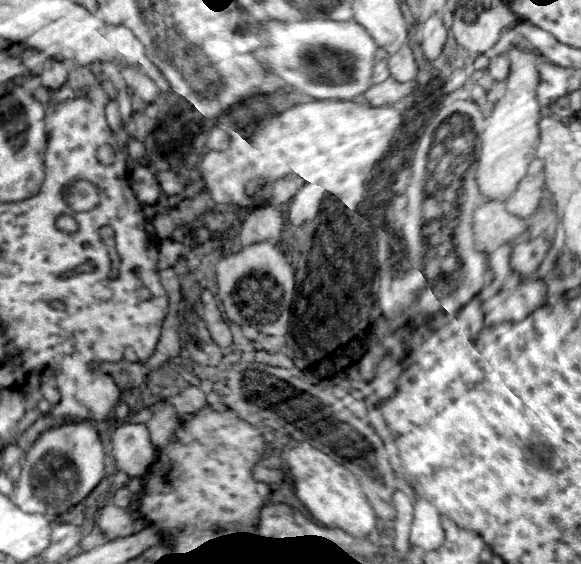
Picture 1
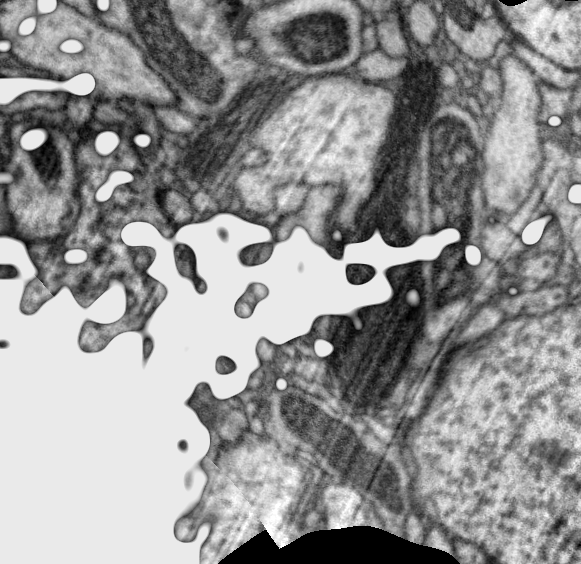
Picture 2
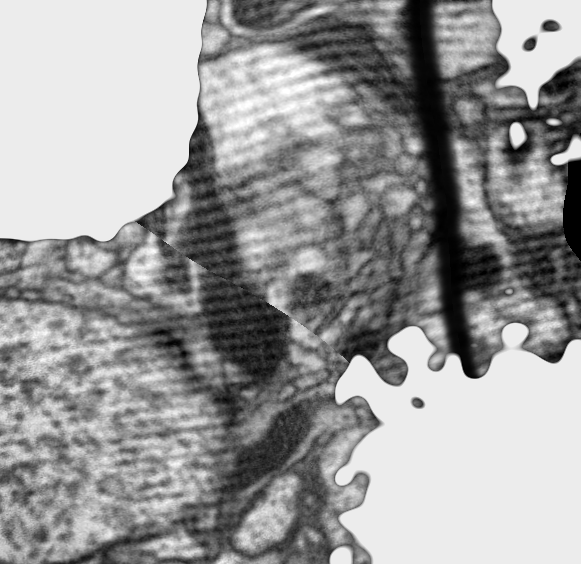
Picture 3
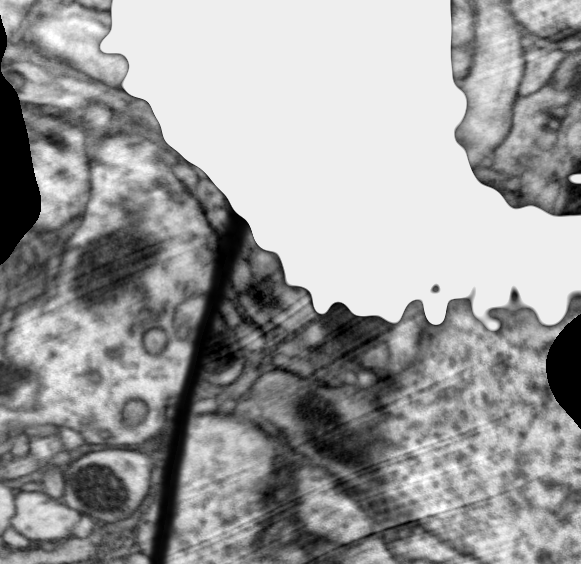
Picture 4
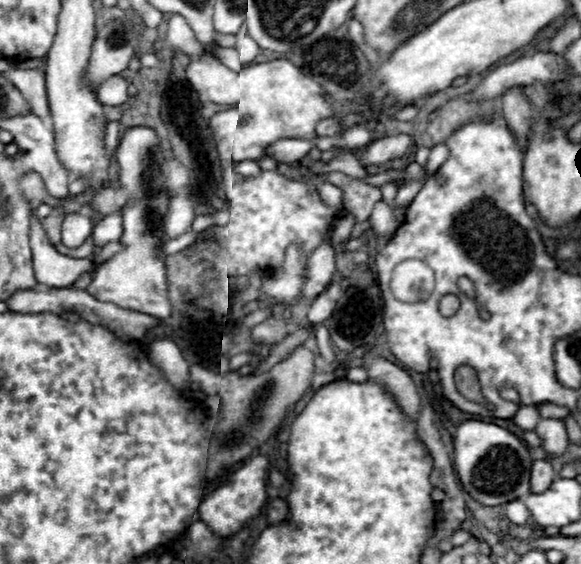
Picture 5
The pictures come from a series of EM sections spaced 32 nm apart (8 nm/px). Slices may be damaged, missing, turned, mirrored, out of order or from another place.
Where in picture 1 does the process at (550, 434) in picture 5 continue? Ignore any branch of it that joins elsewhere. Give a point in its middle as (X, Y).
(4, 410)

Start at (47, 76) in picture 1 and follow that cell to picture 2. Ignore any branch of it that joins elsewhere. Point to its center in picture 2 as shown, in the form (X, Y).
(78, 109)

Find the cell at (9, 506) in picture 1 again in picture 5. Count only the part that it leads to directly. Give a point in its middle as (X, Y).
(561, 506)

